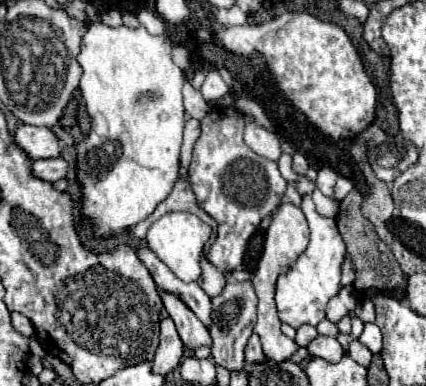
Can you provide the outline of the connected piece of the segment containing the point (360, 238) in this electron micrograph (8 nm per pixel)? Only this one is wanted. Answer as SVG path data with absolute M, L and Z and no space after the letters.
M352 189L340 201L340 213L338 213L338 231L340 231L340 235L342 235L344 243L346 243L348 253L354 257L354 271L356 271L354 289L356 291L394 289L404 281L404 273L398 267L398 261L394 259L392 251L378 239L374 225L360 213L360 205L362 205L362 195L358 193L358 189Z

